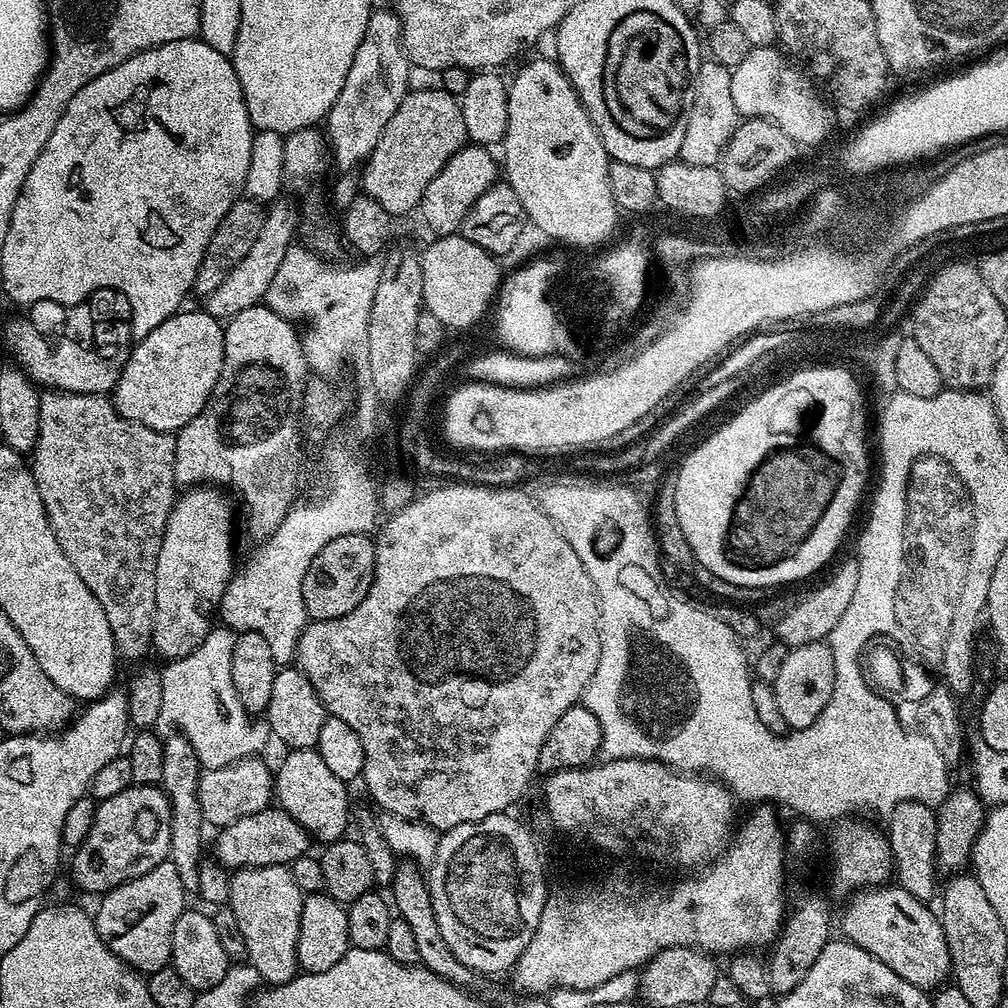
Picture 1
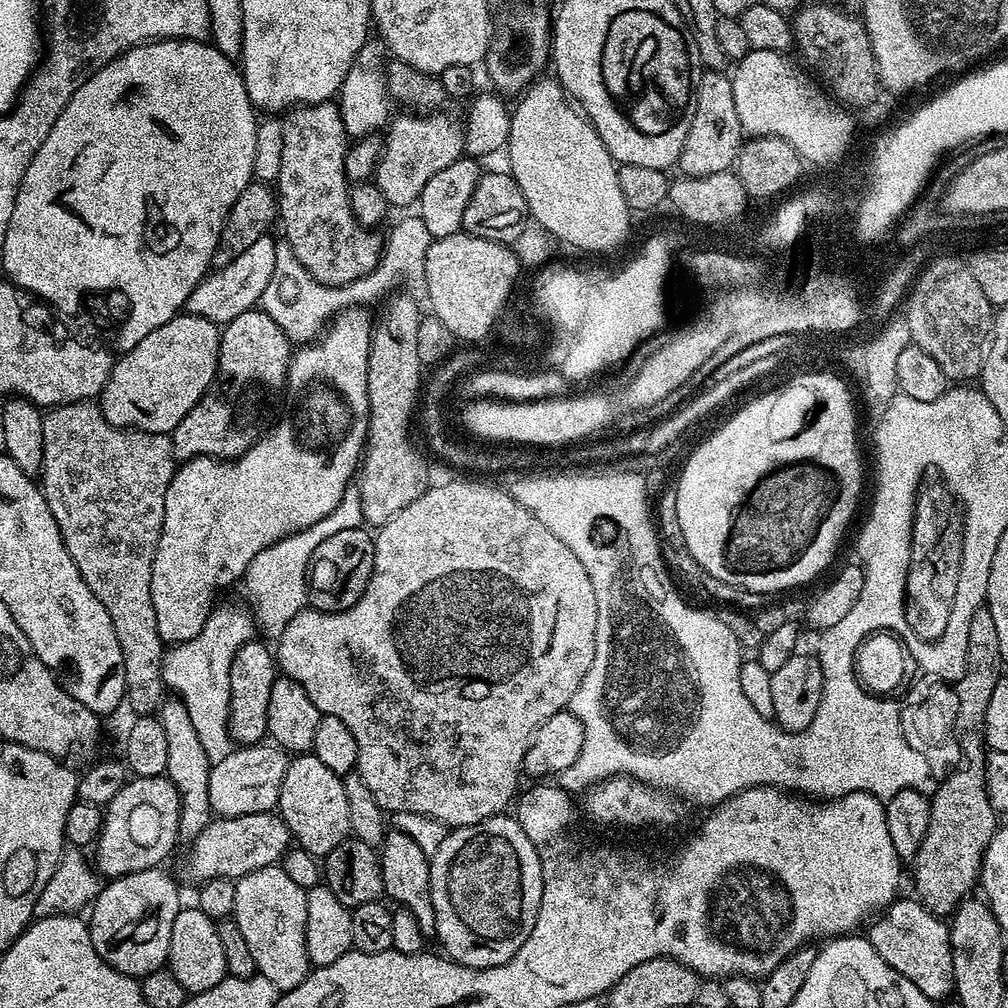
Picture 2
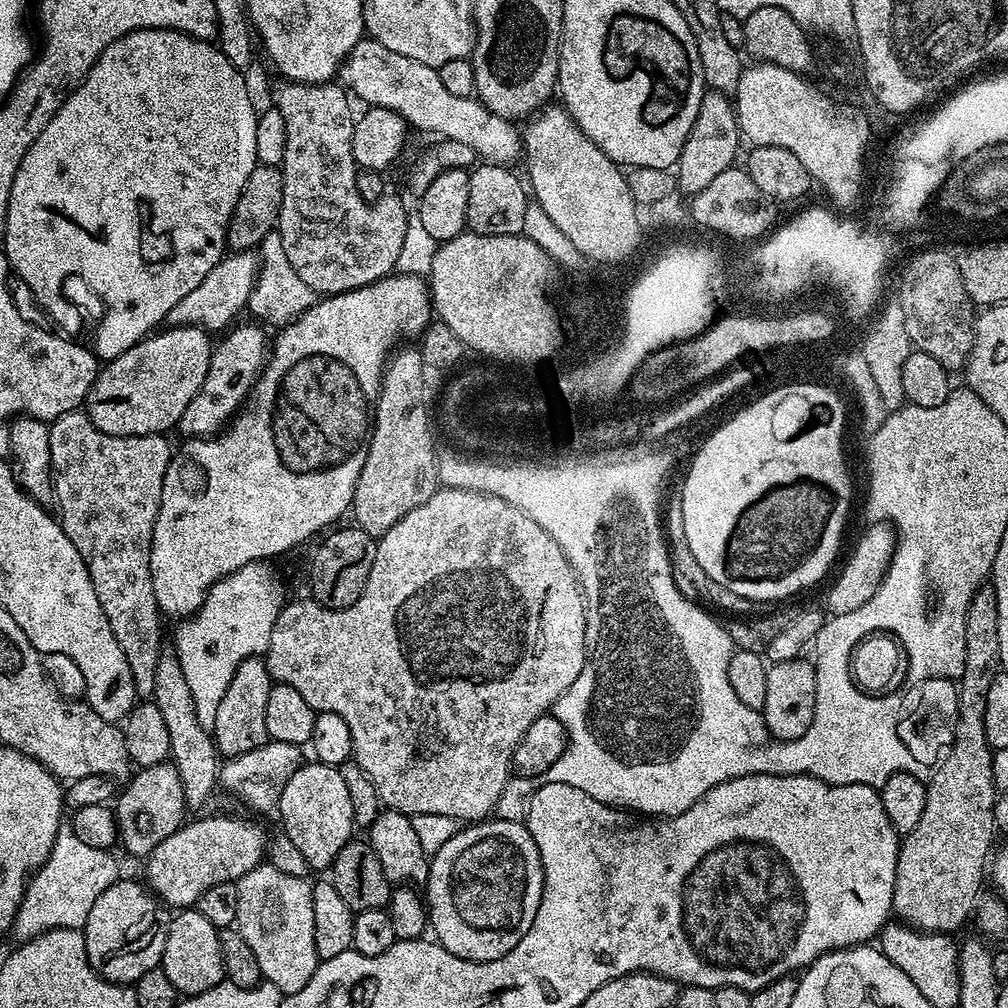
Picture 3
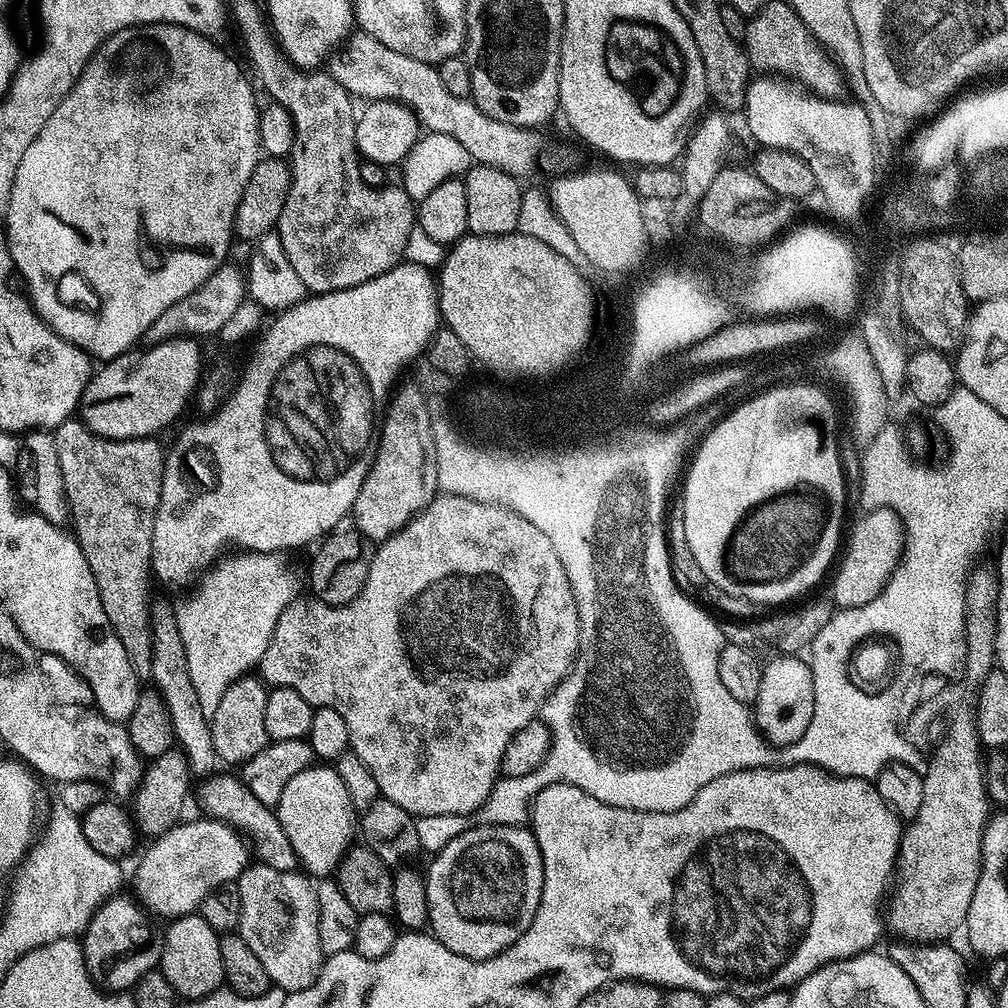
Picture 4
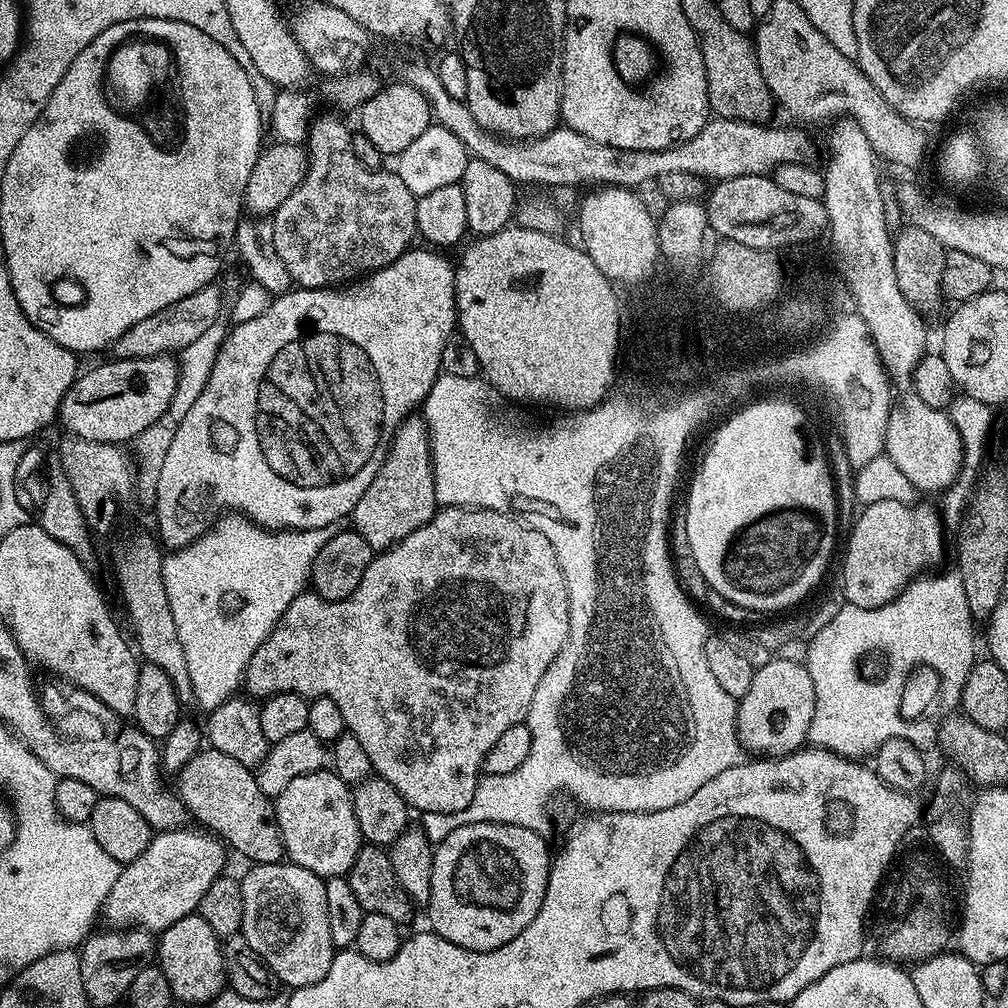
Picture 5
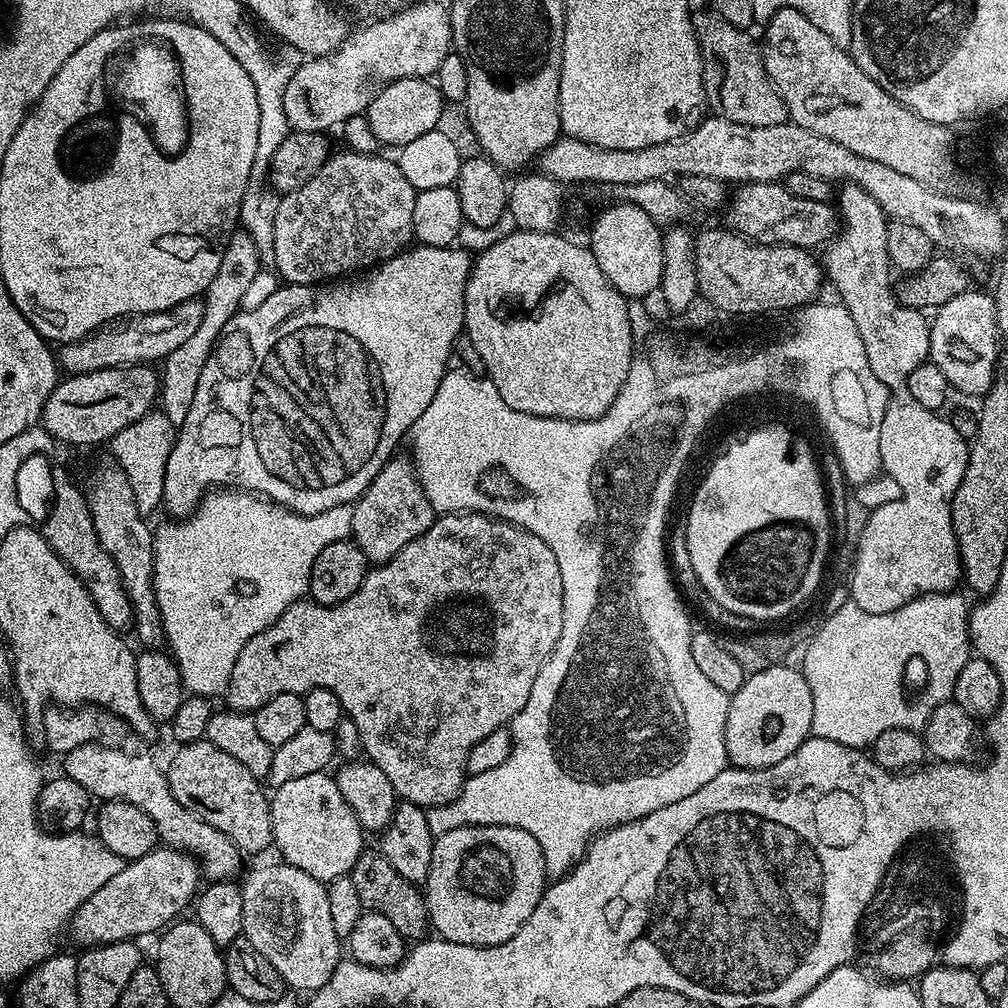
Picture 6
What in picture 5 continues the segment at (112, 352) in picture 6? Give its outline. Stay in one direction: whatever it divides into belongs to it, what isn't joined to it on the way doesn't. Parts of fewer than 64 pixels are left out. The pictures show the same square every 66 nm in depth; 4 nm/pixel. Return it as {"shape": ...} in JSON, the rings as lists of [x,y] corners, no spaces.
{"shape":[[[215,283],[207,284],[202,290],[166,306],[166,310],[158,310],[158,314],[150,314],[150,318],[142,318],[142,322],[134,322],[126,334],[122,334],[114,345],[114,356],[117,360],[133,360],[134,358],[150,358],[151,356],[167,356],[179,353],[180,349],[190,346],[190,342],[198,342],[210,326],[220,318],[220,307],[225,307],[226,300],[220,297]]]}

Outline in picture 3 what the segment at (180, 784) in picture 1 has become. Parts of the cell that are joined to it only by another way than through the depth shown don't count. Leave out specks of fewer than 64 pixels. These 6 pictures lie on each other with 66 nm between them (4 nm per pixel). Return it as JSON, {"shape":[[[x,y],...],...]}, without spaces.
{"shape":[[[161,651],[158,658],[158,674],[154,676],[154,684],[156,686],[154,703],[158,706],[158,710],[162,710],[162,718],[166,721],[166,730],[170,733],[170,750],[172,751],[170,760],[177,766],[185,791],[187,807],[192,810],[193,808],[204,808],[212,796],[214,786],[217,787],[222,760],[217,753],[216,742],[212,738],[211,731],[204,728],[202,722],[198,722],[198,709],[194,706],[194,694],[190,694],[190,685],[186,682],[186,674],[182,674],[180,659],[176,657],[175,651]]]}

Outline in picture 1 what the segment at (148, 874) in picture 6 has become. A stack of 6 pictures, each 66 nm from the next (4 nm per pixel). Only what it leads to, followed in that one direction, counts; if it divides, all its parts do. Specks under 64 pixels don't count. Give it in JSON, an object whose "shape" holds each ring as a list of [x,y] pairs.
{"shape":[[[269,806],[258,810],[258,814],[238,818],[238,822],[219,829],[215,835],[215,859],[229,870],[261,868],[275,864],[288,866],[299,856],[309,855],[310,852],[308,831],[302,826],[298,826],[298,822],[294,822],[294,818],[290,818],[287,810],[279,806]]]}

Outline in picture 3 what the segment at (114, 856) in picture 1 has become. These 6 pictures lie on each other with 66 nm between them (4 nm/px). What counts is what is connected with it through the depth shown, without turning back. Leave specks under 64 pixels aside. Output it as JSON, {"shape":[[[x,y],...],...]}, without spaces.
{"shape":[[[167,760],[139,769],[124,787],[120,798],[117,797],[118,804],[114,806],[118,838],[132,855],[144,858],[184,822],[187,804],[182,780],[176,764]]]}

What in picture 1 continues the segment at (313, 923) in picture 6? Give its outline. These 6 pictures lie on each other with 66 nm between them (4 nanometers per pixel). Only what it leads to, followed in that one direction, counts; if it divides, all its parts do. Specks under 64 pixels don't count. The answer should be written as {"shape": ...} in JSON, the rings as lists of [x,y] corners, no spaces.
{"shape":[[[283,864],[242,868],[231,877],[232,885],[228,904],[234,918],[238,918],[238,930],[242,930],[242,942],[246,942],[247,963],[258,970],[265,985],[275,986],[290,982],[298,974],[299,919],[305,893],[292,876],[291,867]]]}

